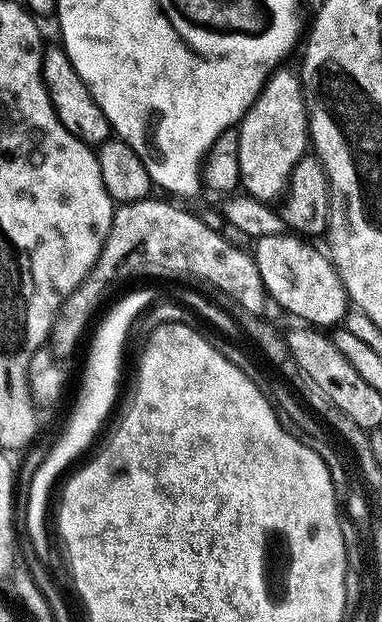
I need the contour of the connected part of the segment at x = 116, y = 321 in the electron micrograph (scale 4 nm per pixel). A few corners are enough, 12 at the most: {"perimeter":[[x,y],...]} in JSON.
{"perimeter":[[151,289],[123,296],[90,336],[65,429],[31,477],[25,525],[51,549],[49,493],[95,439],[119,393],[125,345]]}

